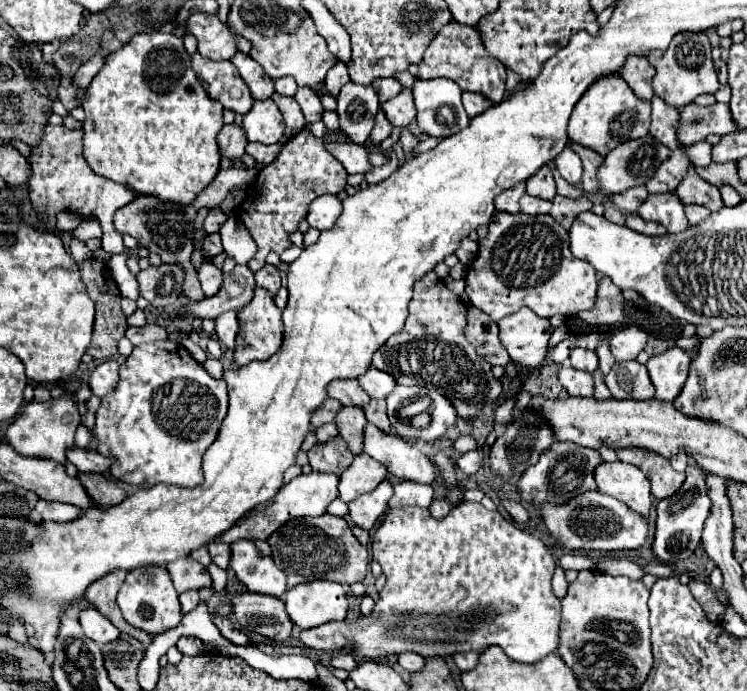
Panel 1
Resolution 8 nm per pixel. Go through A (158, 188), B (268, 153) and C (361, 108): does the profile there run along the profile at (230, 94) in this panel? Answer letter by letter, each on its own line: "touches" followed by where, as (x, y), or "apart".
A: touches (202, 85)
B: apart
C: apart

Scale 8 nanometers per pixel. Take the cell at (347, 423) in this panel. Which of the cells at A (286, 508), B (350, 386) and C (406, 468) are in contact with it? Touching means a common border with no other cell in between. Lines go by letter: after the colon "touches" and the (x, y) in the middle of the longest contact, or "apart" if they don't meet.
A: apart
B: touches (352, 405)
C: touches (363, 437)

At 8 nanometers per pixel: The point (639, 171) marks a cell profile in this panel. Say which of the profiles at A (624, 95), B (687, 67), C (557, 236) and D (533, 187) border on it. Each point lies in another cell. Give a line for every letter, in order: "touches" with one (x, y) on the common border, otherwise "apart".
A: touches (624, 141)
B: apart
C: apart
D: apart

